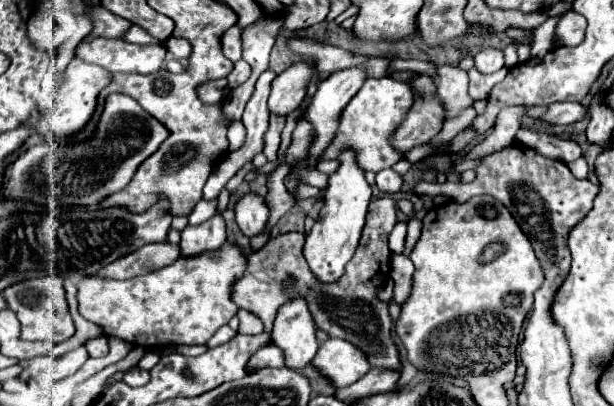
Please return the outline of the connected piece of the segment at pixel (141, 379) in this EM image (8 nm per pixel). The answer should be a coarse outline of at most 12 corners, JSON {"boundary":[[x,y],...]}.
{"boundary":[[131,369],[123,379],[131,387],[149,383],[149,371]]}

